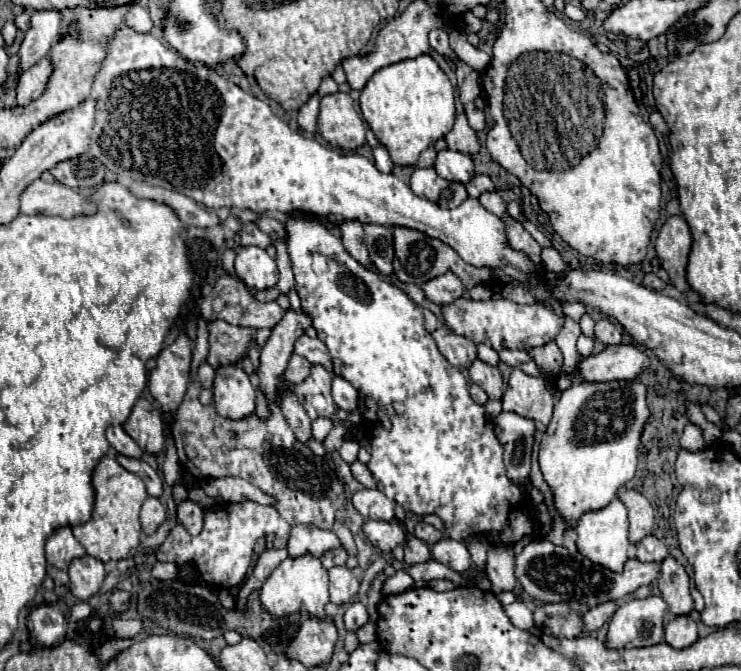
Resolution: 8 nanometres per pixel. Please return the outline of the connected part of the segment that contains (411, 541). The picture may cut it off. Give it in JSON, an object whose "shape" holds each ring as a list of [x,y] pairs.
{"shape":[[[408,538],[404,546],[404,560],[406,564],[418,564],[418,562],[428,562],[430,560],[430,546],[418,538]]]}

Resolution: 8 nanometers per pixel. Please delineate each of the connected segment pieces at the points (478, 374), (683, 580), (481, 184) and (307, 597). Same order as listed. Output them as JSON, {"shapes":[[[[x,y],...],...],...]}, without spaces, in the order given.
{"shapes":[[[[474,360],[472,366],[468,368],[468,376],[472,384],[478,384],[490,400],[500,400],[504,394],[504,382],[502,382],[502,374],[496,366],[490,366],[482,360]]],[[[668,556],[662,562],[662,574],[658,578],[658,588],[674,616],[690,614],[690,610],[694,608],[694,602],[690,598],[690,580],[688,580],[684,566],[676,562],[672,556]]],[[[476,174],[468,184],[468,194],[472,196],[472,198],[478,198],[482,192],[486,192],[486,190],[494,190],[494,182],[490,180],[490,176],[486,176],[486,174]]],[[[310,554],[302,558],[286,558],[260,588],[260,604],[276,618],[286,618],[288,614],[310,614],[314,618],[328,618],[324,606],[328,604],[328,572],[322,568],[320,558]]]]}

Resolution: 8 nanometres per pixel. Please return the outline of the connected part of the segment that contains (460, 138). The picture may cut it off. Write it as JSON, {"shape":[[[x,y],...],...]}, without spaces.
{"shape":[[[464,112],[456,116],[454,128],[444,138],[446,138],[450,150],[458,150],[458,152],[464,152],[464,154],[476,154],[480,150],[476,132],[468,126],[468,120],[466,120]]]}

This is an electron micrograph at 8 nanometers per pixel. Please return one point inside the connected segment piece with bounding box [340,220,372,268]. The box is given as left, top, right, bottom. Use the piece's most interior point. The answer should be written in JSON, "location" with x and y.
{"location":[351,230]}

